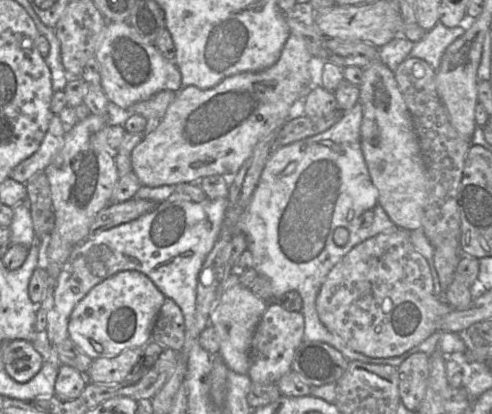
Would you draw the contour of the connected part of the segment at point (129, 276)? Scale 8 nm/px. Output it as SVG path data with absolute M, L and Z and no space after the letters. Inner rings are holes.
M135 270L120 271L95 285L76 304L68 322L68 337L92 360L115 357L132 347L144 347L152 339L152 329L165 298L146 275Z

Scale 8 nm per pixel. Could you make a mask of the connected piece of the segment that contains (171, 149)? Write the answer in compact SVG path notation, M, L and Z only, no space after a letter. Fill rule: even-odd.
M290 34L279 60L271 67L261 72L243 72L223 79L213 88L203 90L195 86L182 87L174 101L169 105L164 117L161 119L158 127L144 134L142 141L132 150L130 154L132 172L137 176L142 186L158 187L163 185L178 185L185 183L198 183L202 178L211 175L235 175L244 162L250 157L257 143L266 137L273 130L283 127L288 119L294 119L304 115L304 98L306 93L312 87L312 80L308 70L308 64L312 55L308 51L304 41L294 34Z

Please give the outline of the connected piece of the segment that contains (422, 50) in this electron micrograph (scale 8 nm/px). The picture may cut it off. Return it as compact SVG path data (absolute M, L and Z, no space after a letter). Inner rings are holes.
M466 15L459 26L455 28L447 28L438 21L420 41L414 43L409 57L423 59L437 70L448 46L465 33L464 23L467 23L469 18L470 16Z

